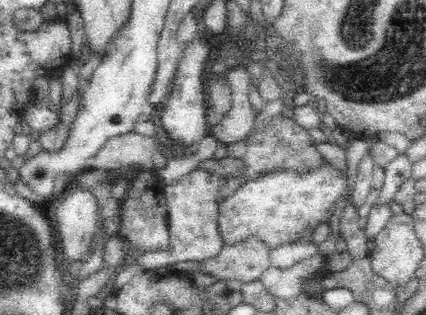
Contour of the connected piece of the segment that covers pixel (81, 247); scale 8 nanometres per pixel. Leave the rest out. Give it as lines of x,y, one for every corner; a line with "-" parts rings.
79,186
65,191
57,206
57,224
67,252
67,262
83,259
99,226
101,203
92,189

